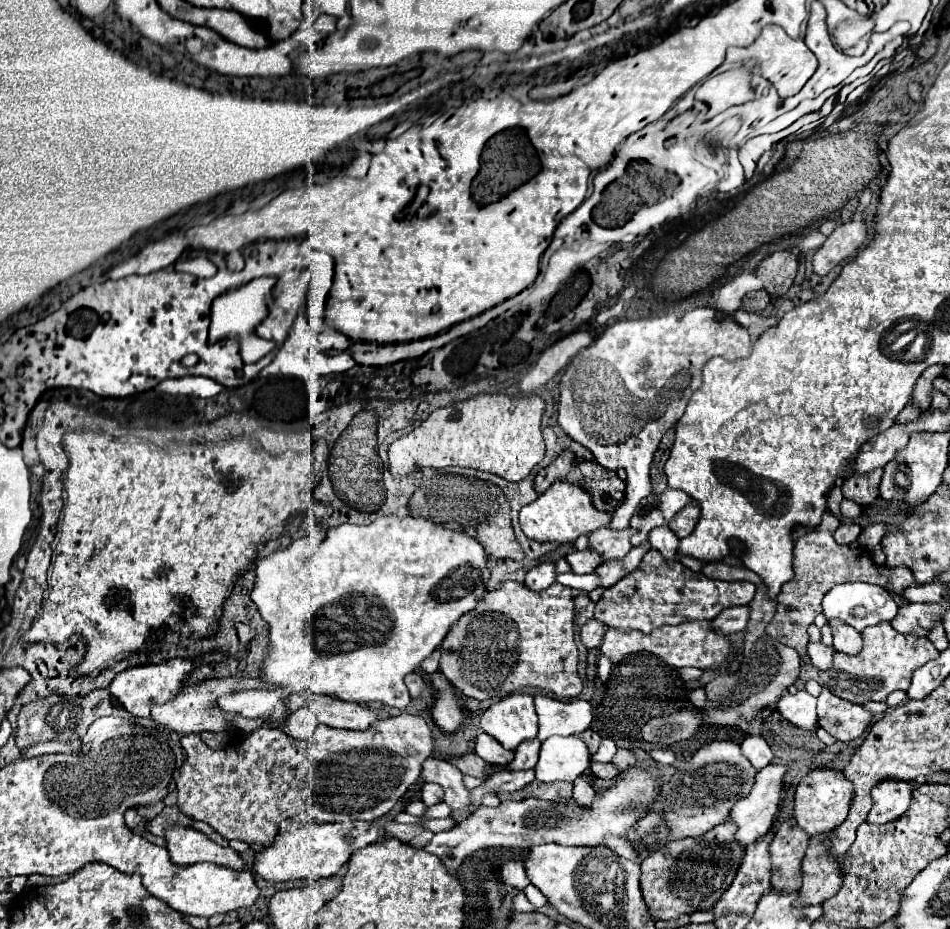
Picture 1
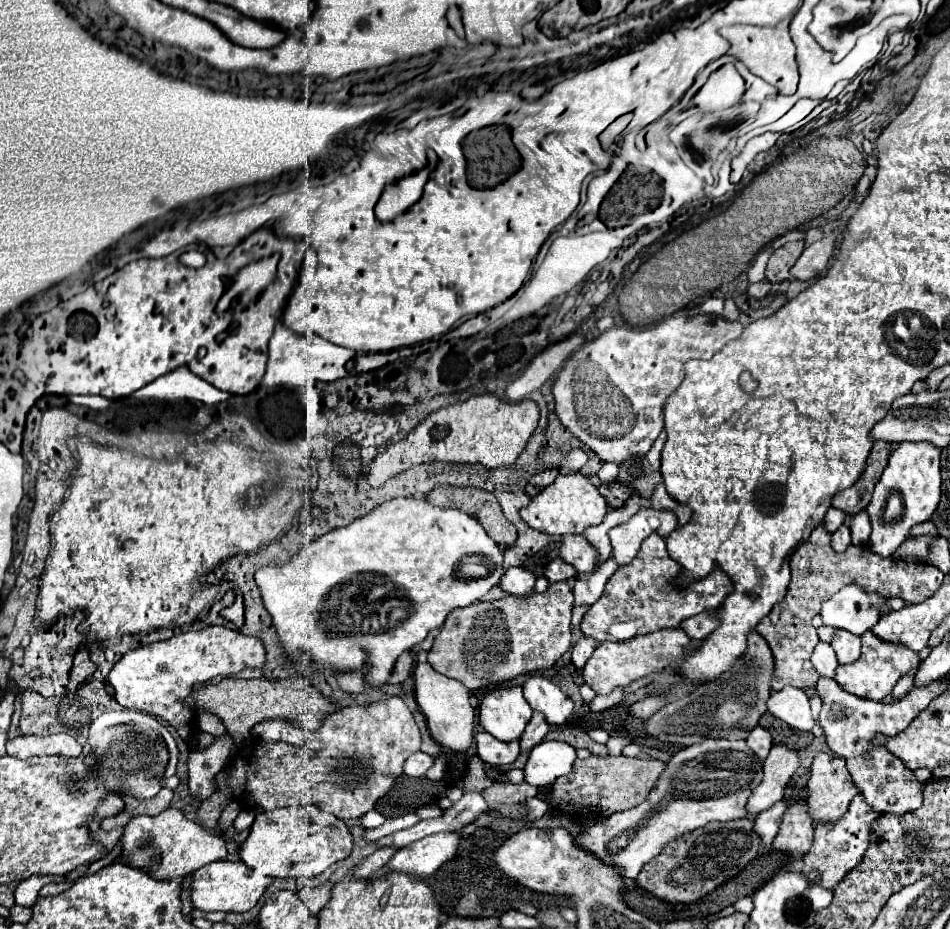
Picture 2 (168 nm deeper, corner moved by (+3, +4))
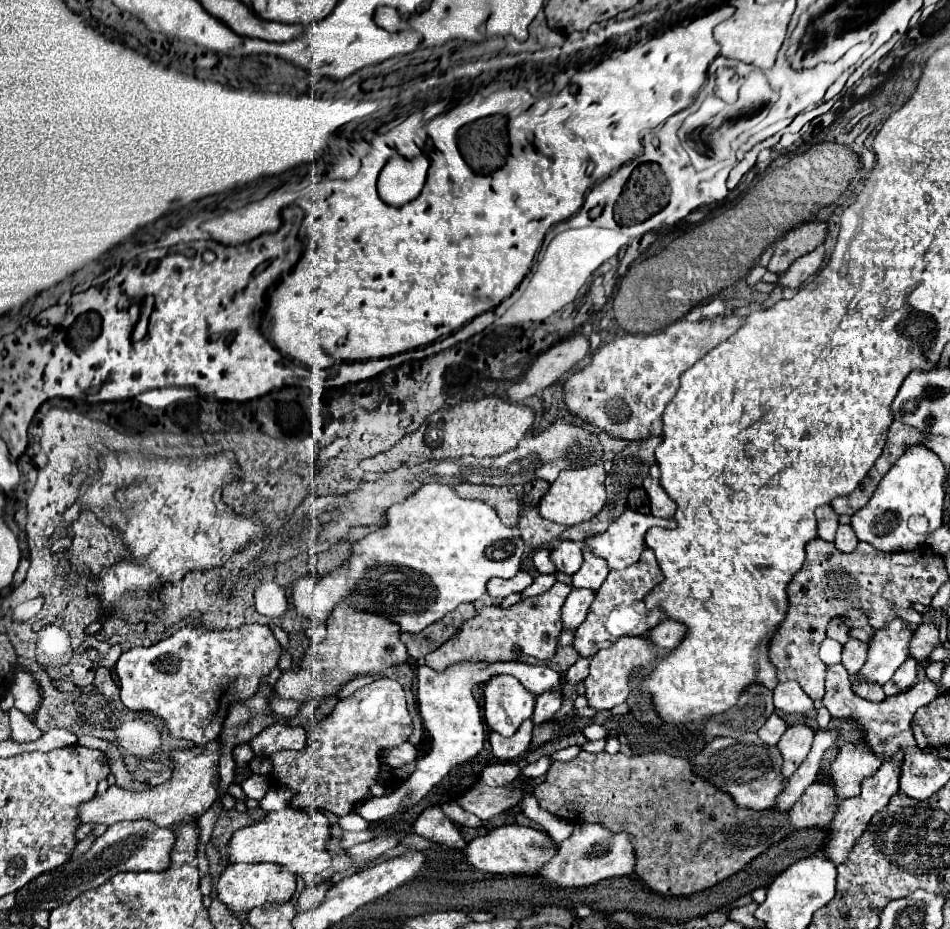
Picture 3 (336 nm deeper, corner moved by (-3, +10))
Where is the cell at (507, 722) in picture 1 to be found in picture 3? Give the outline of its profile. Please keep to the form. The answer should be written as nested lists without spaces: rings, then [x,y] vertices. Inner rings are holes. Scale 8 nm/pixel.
[[[496,675],[484,685],[484,721],[486,725],[510,737],[534,713],[536,697],[510,675]]]

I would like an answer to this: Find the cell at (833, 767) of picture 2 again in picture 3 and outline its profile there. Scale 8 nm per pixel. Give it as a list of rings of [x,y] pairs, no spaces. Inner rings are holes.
[[[856,741],[856,743],[848,743],[840,749],[836,761],[832,763],[832,783],[836,787],[838,797],[848,799],[860,793],[860,783],[874,775],[878,771],[878,767],[882,765],[882,759],[866,749],[866,743]]]

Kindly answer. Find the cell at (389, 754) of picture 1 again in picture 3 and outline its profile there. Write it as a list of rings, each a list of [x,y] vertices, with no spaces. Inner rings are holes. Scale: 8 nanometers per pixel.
[[[378,679],[366,687],[360,687],[354,695],[340,699],[334,707],[334,711],[314,729],[314,733],[308,737],[306,747],[302,751],[282,751],[274,753],[272,765],[274,771],[270,779],[276,785],[288,785],[294,791],[294,807],[300,809],[324,809],[330,811],[338,817],[348,815],[358,801],[364,801],[370,785],[376,783],[378,771],[380,771],[380,753],[382,749],[390,749],[396,745],[402,745],[408,741],[412,735],[412,719],[406,709],[406,699],[404,699],[404,689],[398,681],[394,679]]]

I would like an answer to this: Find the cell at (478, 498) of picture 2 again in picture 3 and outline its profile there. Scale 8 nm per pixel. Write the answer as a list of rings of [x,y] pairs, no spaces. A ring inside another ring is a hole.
[[[462,483],[462,485],[456,485],[456,489],[458,489],[458,493],[462,493],[462,497],[482,499],[488,505],[492,505],[498,511],[498,515],[502,517],[504,525],[516,525],[518,523],[520,499],[518,499],[518,491],[514,485],[494,487],[494,485]]]

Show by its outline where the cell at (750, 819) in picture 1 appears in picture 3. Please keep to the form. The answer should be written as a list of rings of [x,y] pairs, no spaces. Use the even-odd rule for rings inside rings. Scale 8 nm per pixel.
[[[792,725],[786,729],[786,733],[778,743],[784,757],[784,767],[782,767],[784,777],[790,777],[806,759],[812,747],[812,739],[814,739],[814,731],[808,725]]]

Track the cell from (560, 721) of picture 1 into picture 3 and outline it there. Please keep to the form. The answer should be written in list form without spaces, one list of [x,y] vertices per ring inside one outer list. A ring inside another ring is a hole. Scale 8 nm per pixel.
[[[508,661],[508,663],[456,663],[448,667],[446,671],[438,673],[430,667],[418,667],[418,691],[416,691],[416,703],[418,703],[418,713],[422,717],[422,725],[430,735],[432,747],[430,751],[418,759],[418,767],[412,773],[412,777],[392,795],[382,795],[382,797],[368,797],[366,801],[354,805],[354,813],[364,817],[366,821],[378,821],[384,817],[394,815],[400,809],[402,799],[410,793],[412,801],[418,803],[436,783],[442,781],[442,777],[458,763],[470,761],[484,745],[484,725],[480,717],[478,703],[472,697],[472,687],[476,683],[484,683],[494,675],[511,675],[516,677],[528,691],[534,695],[542,695],[546,689],[560,689],[562,681],[556,671],[552,671],[546,665],[528,665],[528,663],[518,663],[518,661]]]

